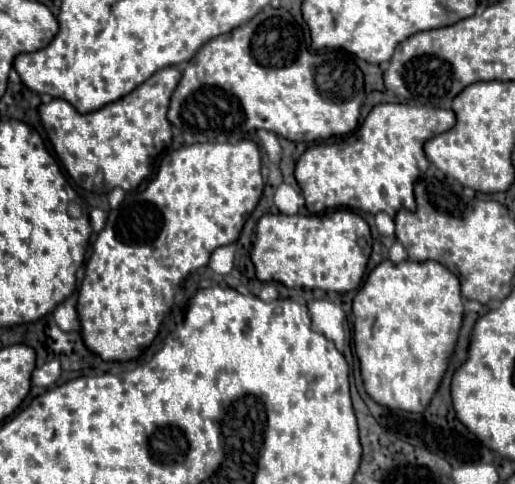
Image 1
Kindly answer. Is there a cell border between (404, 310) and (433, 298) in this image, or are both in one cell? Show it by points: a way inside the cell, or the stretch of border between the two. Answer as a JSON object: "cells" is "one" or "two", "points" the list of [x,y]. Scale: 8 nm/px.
{"cells":"one","points":[[419,303]]}

